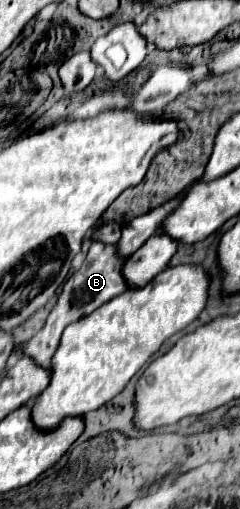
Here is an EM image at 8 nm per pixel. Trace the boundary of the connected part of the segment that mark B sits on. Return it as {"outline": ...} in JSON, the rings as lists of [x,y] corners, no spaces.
{"outline":[[[98,241],[92,243],[88,255],[86,255],[86,261],[84,265],[64,283],[62,287],[62,293],[56,301],[56,305],[52,307],[44,327],[40,333],[36,333],[26,345],[24,345],[24,355],[30,357],[36,365],[40,367],[46,367],[48,361],[52,359],[52,353],[56,353],[58,349],[58,341],[60,341],[60,335],[62,331],[72,323],[72,321],[78,321],[80,317],[86,317],[90,315],[92,311],[96,311],[100,305],[108,303],[112,297],[124,293],[128,287],[126,287],[126,281],[122,279],[122,269],[124,261],[116,255],[116,247],[114,245],[100,245]]]}

